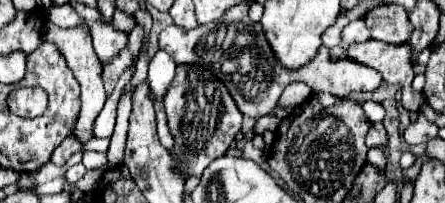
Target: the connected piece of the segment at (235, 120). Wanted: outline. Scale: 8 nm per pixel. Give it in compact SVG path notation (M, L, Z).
M176 66L176 76L164 96L164 108L170 122L170 132L176 140L172 158L176 162L182 160L192 176L202 176L204 168L230 148L234 136L242 128L242 112L234 104L226 86L208 70L202 70L202 66Z

